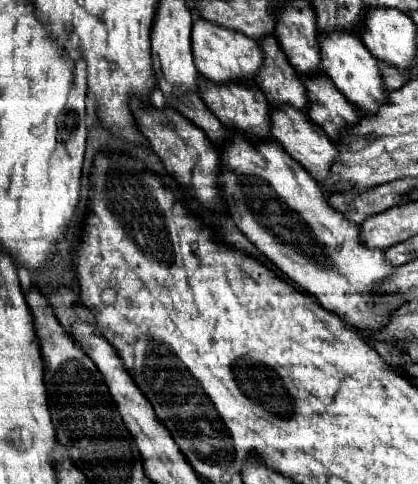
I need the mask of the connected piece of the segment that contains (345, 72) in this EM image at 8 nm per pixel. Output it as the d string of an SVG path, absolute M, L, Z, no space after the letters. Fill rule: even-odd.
M322 35L322 69L362 115L374 115L388 101L390 91L382 83L378 59L366 51L358 35Z

